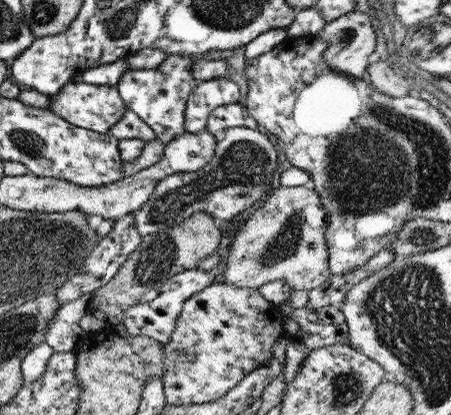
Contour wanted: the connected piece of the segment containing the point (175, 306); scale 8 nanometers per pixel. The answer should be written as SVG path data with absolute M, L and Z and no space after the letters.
M196 267L195 269L179 272L161 286L147 291L147 294L143 294L137 304L129 306L129 309L123 314L122 323L127 328L127 335L129 337L147 336L162 345L169 341L175 329L177 318L181 315L185 300L202 291L205 287L213 285L214 276L213 273L201 271Z

